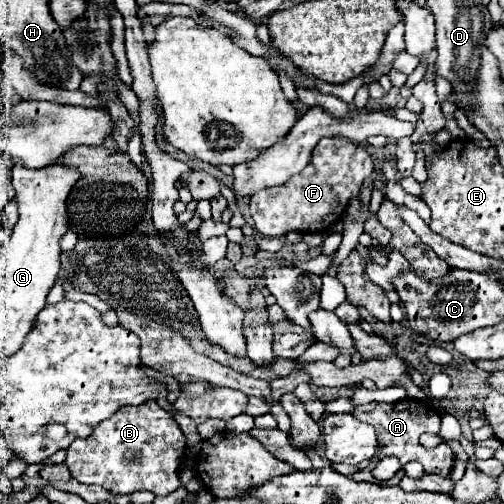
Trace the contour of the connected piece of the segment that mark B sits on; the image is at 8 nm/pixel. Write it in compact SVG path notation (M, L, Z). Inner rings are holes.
M155 401L145 405L125 405L113 417L101 421L89 437L76 438L69 449L65 465L73 479L81 483L97 483L111 493L151 491L169 495L179 487L179 463L185 451L185 435L173 415ZM127 455L133 455L131 459Z

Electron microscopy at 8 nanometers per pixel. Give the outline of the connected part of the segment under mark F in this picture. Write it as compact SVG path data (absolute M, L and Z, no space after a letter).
M329 137L329 139L321 139L317 143L317 147L313 149L311 161L309 165L293 175L287 183L279 185L279 187L269 187L269 189L261 189L251 197L251 217L255 221L255 229L267 237L283 237L289 231L301 231L301 233L323 233L329 231L345 213L351 197L357 197L361 191L363 181L373 173L373 159L369 155L369 151L363 145L351 143L345 137Z

